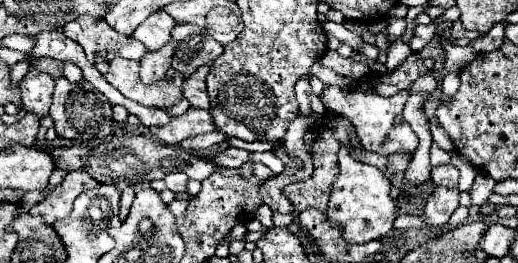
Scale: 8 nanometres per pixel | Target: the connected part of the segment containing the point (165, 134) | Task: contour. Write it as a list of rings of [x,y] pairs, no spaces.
[[[189,108],[185,114],[171,118],[169,124],[151,126],[149,130],[157,140],[161,140],[161,142],[165,142],[169,146],[177,146],[185,138],[205,134],[205,132],[213,132],[215,126],[213,126],[211,114],[207,110]]]

